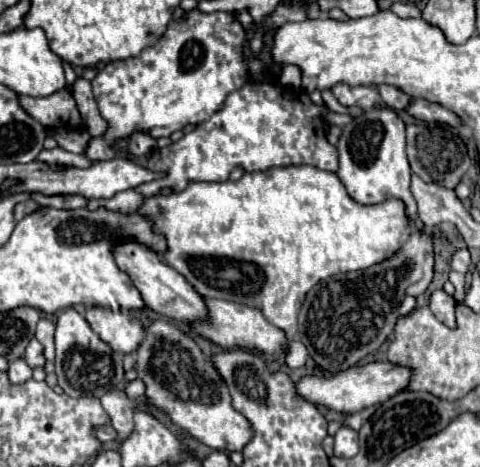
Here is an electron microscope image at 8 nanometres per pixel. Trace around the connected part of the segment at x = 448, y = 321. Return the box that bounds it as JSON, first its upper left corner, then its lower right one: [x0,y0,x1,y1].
[429,291,457,329]

